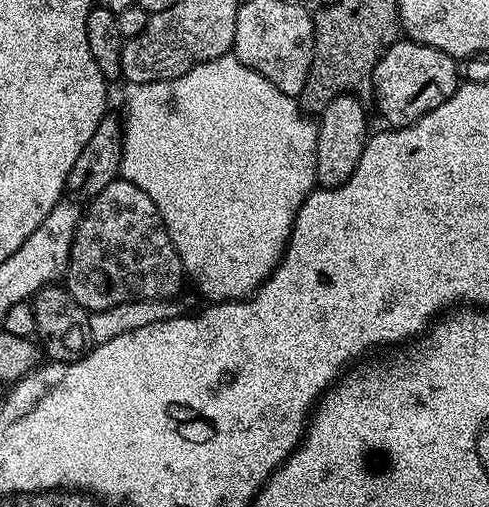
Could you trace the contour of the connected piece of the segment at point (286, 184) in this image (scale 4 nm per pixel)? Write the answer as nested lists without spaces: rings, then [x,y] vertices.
[[[233,55],[194,65],[189,71],[185,71],[185,75],[175,77],[172,81],[150,81],[128,90],[127,118],[124,116],[121,121],[123,154],[119,171],[122,180],[141,187],[141,191],[145,191],[149,199],[153,199],[153,207],[157,207],[169,231],[169,239],[181,259],[184,274],[189,278],[190,284],[192,281],[208,297],[208,302],[238,301],[250,297],[263,284],[264,279],[279,266],[279,261],[287,249],[287,242],[291,239],[291,228],[297,211],[301,203],[305,203],[312,189],[316,188],[318,124],[304,112],[296,98],[277,91],[277,87],[273,87],[273,83],[269,83],[265,75],[245,67],[245,63],[241,63]]]

